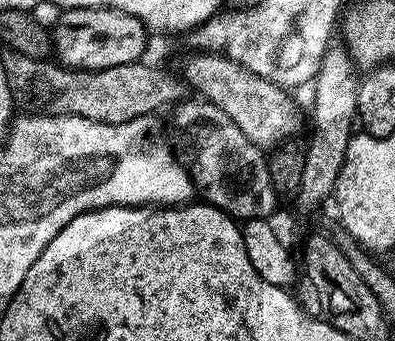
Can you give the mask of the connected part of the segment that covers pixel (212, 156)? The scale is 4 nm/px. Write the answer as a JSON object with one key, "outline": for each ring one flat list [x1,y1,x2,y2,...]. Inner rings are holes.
{"outline":[[188,100,177,109,179,112,174,120,190,128,190,136,194,139,192,178,201,195,202,192,206,195,203,196,205,203,229,212,242,222,254,217,269,217,276,193,270,181,270,165,263,149,248,142,240,126,236,126,236,122,232,122,232,118,228,118,228,114,224,114,215,104]]}

